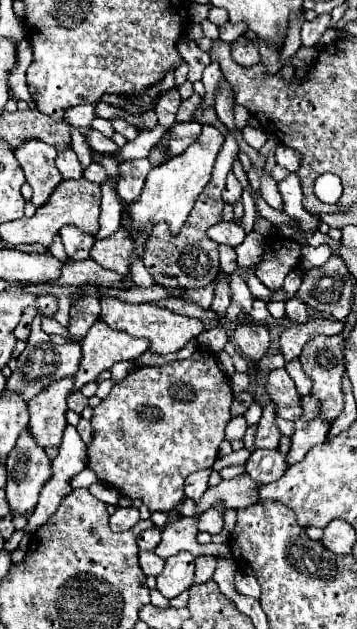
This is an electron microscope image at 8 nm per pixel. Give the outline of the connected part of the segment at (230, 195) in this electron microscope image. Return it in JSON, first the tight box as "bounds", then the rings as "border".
{"bounds":[222,173,242,205],"border":[[[230,173],[228,181],[226,181],[226,187],[224,187],[224,193],[222,193],[222,199],[224,199],[224,203],[234,205],[234,203],[240,201],[240,195],[242,195],[242,185],[234,177],[234,173]]]}

